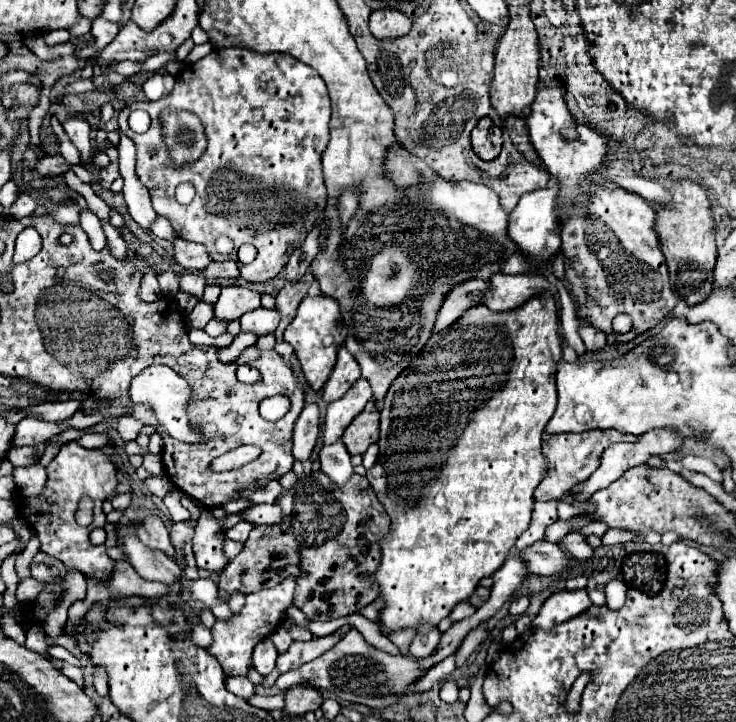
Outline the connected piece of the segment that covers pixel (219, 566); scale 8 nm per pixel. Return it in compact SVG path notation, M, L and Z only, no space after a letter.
M205 508L195 526L192 541L197 566L221 574L229 564L227 556L223 554L223 542L225 542L223 530L219 528L215 516Z

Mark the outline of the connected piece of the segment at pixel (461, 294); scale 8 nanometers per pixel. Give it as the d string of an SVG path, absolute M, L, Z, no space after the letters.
M469 280L461 286L457 286L455 290L451 290L447 300L443 302L443 308L437 316L437 324L435 324L433 332L441 332L443 328L451 326L461 316L461 312L469 310L471 306L481 304L487 290L489 290L489 284L483 280Z

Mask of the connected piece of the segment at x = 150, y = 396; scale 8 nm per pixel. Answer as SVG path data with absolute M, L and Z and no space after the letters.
M151 364L141 374L137 374L131 382L131 388L129 388L129 400L135 404L151 404L155 416L159 418L159 422L165 426L165 430L173 438L187 442L187 444L201 444L203 442L203 438L205 438L203 432L197 426L193 426L187 418L187 404L191 400L191 390L187 390L187 382L179 374L173 374L169 370L169 366Z

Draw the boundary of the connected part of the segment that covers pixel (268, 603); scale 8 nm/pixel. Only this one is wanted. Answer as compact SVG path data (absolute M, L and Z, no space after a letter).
M295 578L283 580L275 588L267 588L263 592L255 592L253 596L247 596L247 602L239 614L233 614L231 622L217 620L211 634L213 634L213 646L207 648L209 654L213 654L219 664L223 666L223 672L227 676L247 676L251 666L251 654L257 642L271 636L275 628L285 618L285 608L293 604L293 590L295 590Z

